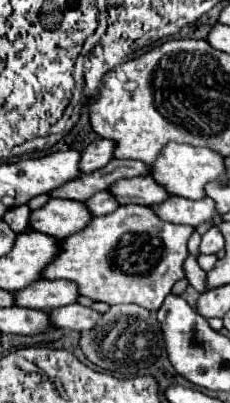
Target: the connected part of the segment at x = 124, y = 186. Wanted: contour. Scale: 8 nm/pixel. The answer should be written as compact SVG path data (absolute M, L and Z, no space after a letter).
M150 175L146 177L136 177L136 179L122 179L116 181L110 187L110 193L116 195L120 205L128 203L138 203L138 205L158 205L168 199L168 191L160 187Z

